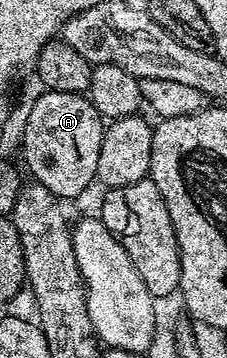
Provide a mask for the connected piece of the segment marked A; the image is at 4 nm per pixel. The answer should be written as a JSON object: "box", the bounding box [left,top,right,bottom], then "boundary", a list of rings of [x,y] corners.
{"box":[23,91,105,199],"boundary":[[[43,91],[31,105],[27,122],[23,125],[23,161],[34,180],[44,185],[53,197],[79,199],[85,187],[96,180],[97,155],[101,155],[101,139],[105,128],[104,118],[99,116],[94,105],[83,93],[62,93]]]}

